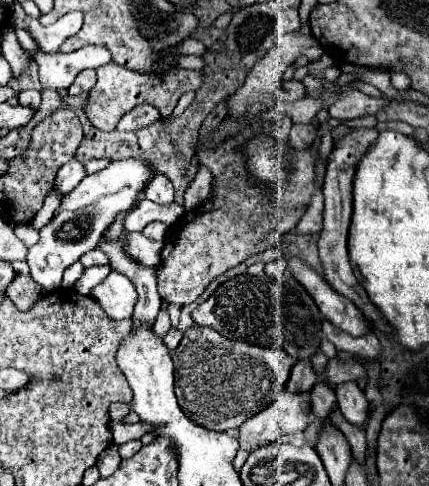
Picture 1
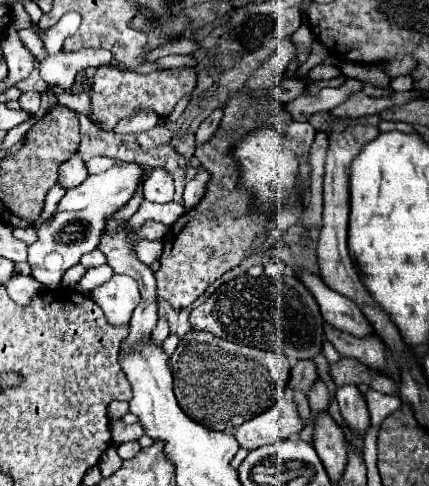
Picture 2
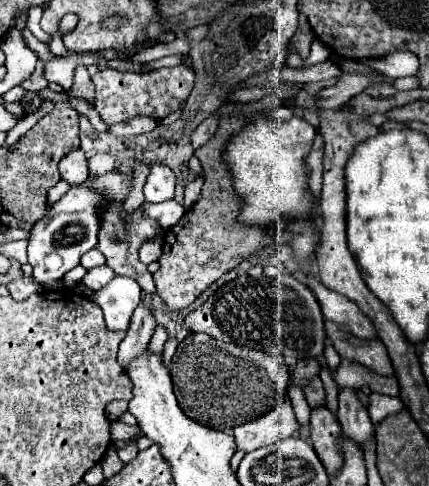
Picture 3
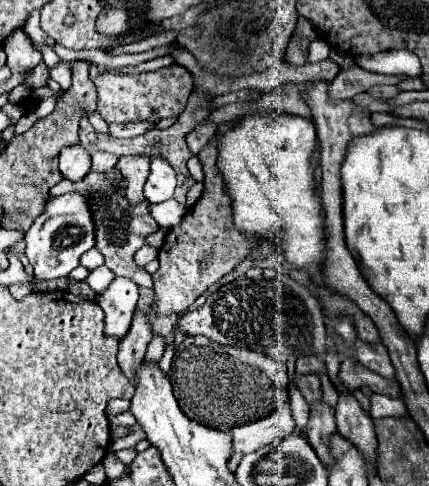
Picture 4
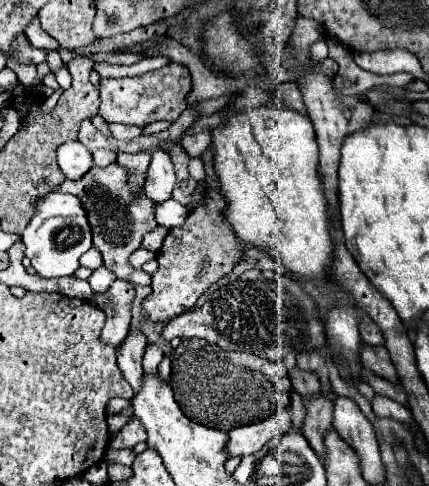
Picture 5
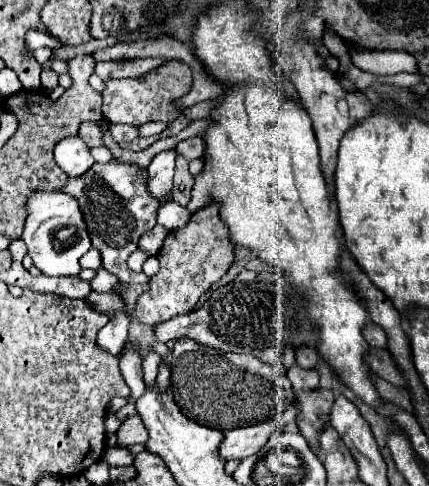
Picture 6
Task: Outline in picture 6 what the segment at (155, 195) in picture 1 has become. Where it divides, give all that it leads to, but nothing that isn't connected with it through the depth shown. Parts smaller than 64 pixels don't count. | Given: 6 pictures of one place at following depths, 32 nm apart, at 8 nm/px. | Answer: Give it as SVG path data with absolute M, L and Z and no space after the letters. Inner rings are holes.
M164 150L158 152L150 166L148 166L148 190L150 194L156 194L154 198L164 198L166 192L172 190L172 176L174 176L174 160L176 154L174 150Z

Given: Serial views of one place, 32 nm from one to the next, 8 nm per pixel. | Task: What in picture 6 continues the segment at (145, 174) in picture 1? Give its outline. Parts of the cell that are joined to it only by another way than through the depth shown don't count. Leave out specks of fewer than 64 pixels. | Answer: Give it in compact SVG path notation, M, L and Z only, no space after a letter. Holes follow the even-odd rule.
M34 190L28 196L26 202L26 222L24 222L24 232L22 240L28 246L28 256L32 256L34 266L42 270L46 276L70 276L78 274L80 266L78 260L90 250L90 236L82 218L82 212L72 200L72 196L64 192L42 192Z

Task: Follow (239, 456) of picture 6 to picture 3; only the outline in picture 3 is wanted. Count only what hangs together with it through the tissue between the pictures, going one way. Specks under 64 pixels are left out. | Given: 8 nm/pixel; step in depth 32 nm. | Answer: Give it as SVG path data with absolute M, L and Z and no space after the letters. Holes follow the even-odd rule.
M288 396L272 410L268 416L260 416L260 420L252 420L248 424L236 426L234 430L236 450L252 452L268 444L276 444L276 440L284 440L298 432L298 422L294 418Z

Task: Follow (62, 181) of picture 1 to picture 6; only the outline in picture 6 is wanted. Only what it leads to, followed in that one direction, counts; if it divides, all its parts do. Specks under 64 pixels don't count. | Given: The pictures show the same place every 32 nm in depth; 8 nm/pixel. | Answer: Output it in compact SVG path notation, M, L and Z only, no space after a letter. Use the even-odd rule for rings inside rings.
M66 136L60 140L54 148L54 160L56 164L68 174L68 176L80 176L94 164L94 158L86 146L86 142L76 136Z

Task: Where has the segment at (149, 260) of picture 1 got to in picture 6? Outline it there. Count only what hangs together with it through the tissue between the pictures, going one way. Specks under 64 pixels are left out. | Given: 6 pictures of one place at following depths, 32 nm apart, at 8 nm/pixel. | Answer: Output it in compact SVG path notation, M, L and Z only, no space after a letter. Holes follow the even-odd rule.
M136 250L134 254L130 254L130 258L128 258L128 268L132 270L132 272L142 272L142 264L144 264L144 260L148 258L148 254L146 252L140 252L140 250Z

